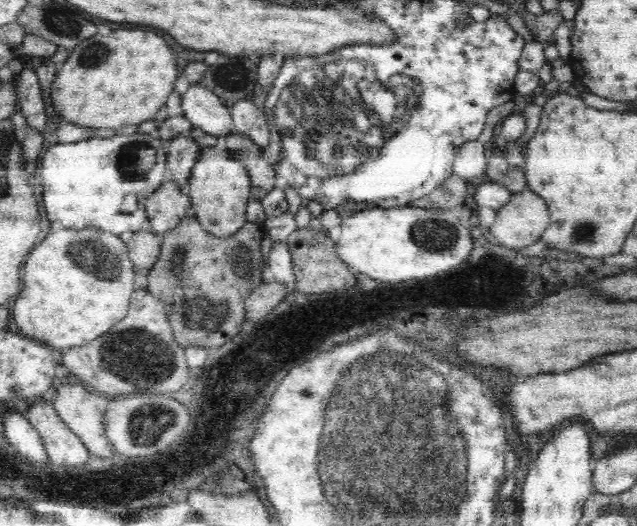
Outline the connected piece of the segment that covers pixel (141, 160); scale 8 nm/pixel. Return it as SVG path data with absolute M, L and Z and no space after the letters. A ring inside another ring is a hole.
M134 133L133 135L116 135L102 139L86 139L78 143L60 143L49 147L42 155L35 173L36 182L42 185L44 209L48 219L55 227L80 231L86 227L99 229L103 233L119 236L124 231L136 232L148 220L144 201L147 201L164 181L168 172L168 145L170 141L158 137L156 133ZM128 195L136 195L136 209L132 213L122 211L122 203Z

